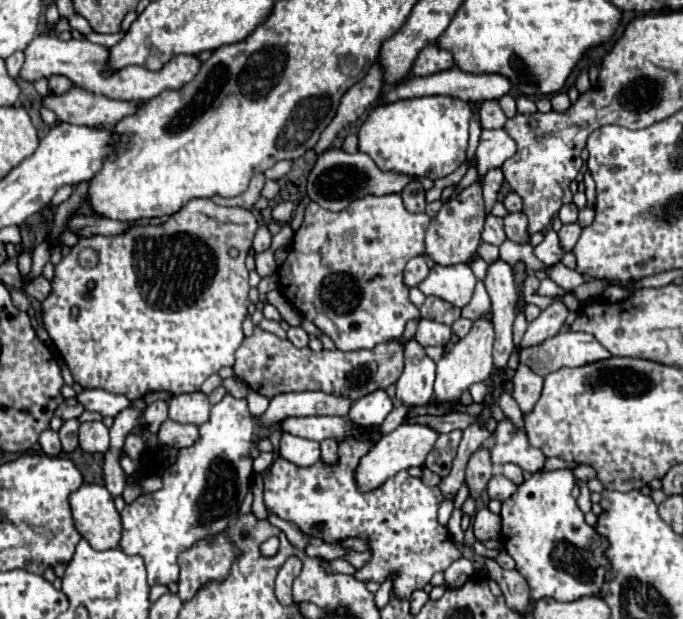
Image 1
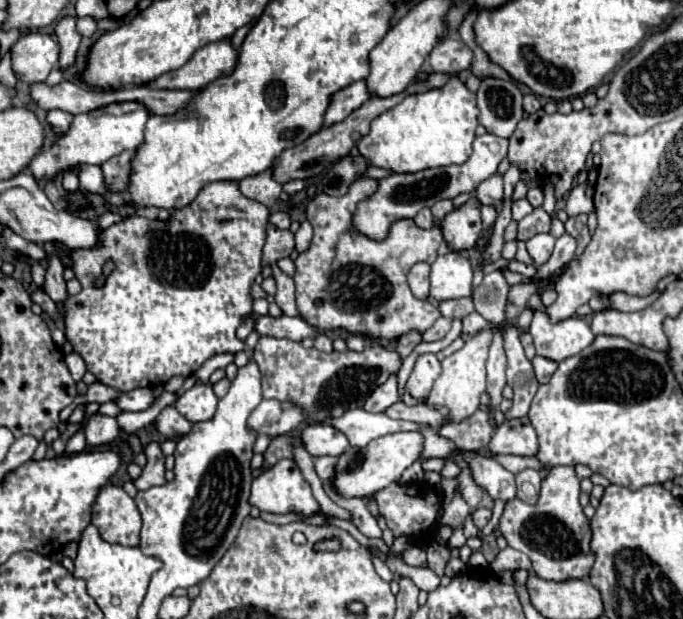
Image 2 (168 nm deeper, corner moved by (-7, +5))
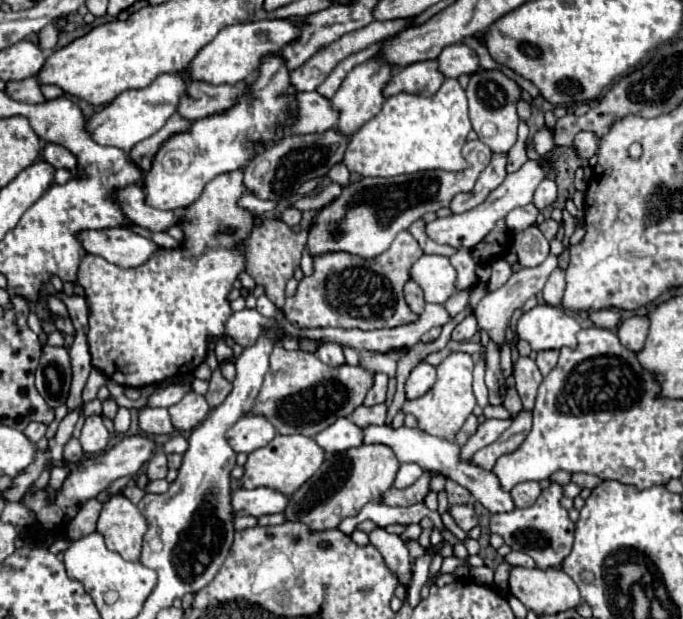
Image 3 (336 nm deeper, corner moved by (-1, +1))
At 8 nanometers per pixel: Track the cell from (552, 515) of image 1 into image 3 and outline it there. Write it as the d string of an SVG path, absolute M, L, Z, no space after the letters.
M551 484L541 492L537 502L529 508L515 508L509 514L493 514L491 516L491 532L503 536L505 544L509 544L513 550L521 550L529 554L539 568L549 568L549 566L561 566L563 558L569 554L573 546L573 532L575 524L569 520L567 510L559 504L563 496L563 490L559 484Z

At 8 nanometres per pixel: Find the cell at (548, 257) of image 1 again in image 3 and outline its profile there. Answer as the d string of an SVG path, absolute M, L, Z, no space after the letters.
M529 226L527 230L517 232L513 236L511 248L517 254L519 264L527 266L527 268L539 266L549 256L549 242L537 226Z

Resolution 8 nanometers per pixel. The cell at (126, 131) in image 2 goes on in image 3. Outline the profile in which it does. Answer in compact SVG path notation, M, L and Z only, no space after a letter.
M173 72L157 76L147 88L125 90L101 112L95 112L89 118L89 132L103 146L121 146L123 150L131 150L137 142L155 134L167 122L167 118L177 112L179 100L185 94L187 86L189 80L185 80L185 72Z

